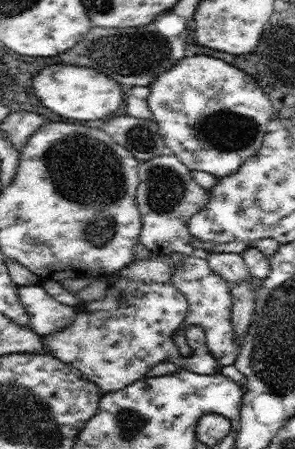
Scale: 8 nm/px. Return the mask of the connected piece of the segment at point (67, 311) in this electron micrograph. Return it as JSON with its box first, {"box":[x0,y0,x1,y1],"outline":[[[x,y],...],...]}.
{"box":[18,284,78,335],"outline":[[[41,284],[18,286],[19,302],[29,315],[28,327],[39,335],[63,330],[73,324],[78,305],[67,306],[53,298]]]}

